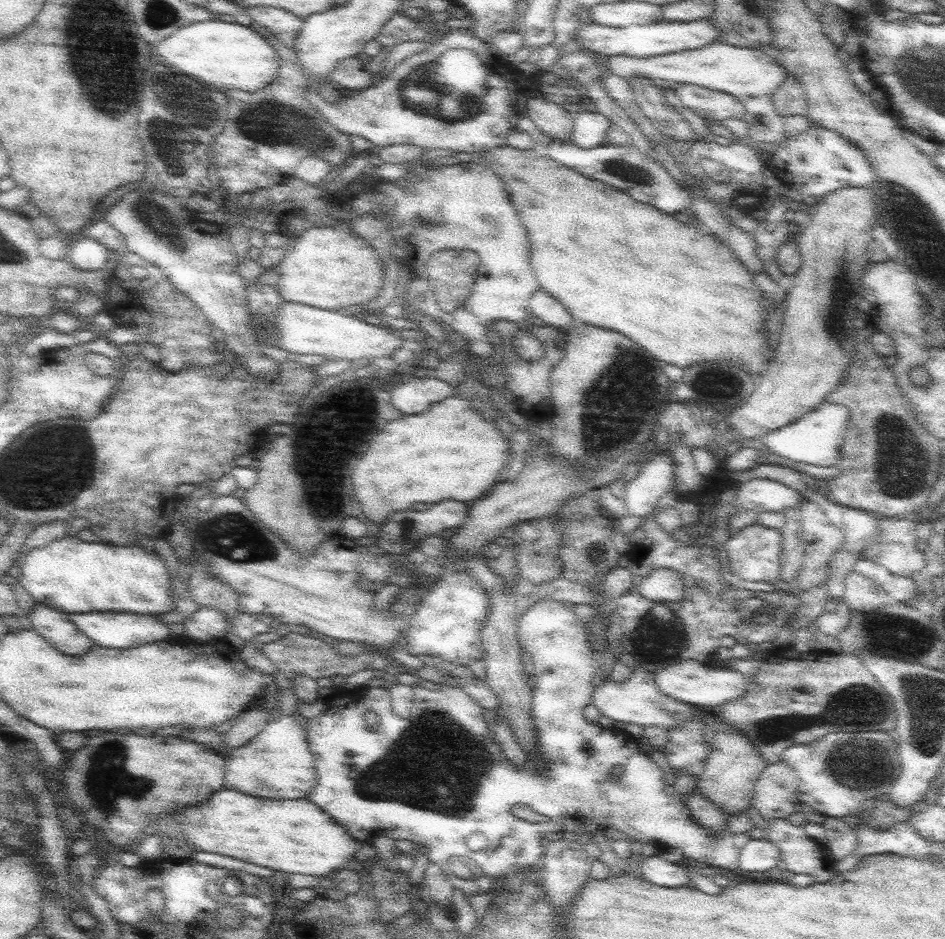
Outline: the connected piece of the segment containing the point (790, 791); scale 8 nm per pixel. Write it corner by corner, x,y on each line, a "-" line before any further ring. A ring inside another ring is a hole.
783,760
769,764
758,777
752,806
771,825
776,819
786,819
801,811
799,778

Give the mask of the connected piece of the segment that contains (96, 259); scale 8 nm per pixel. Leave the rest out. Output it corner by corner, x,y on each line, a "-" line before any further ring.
82,234
71,241
68,259
84,271
97,271
105,266
112,253
100,241

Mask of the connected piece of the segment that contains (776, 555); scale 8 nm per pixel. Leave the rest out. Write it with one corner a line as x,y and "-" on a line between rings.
754,523
726,541
725,550
728,553
728,562
732,575
749,582
775,583
780,580
782,568
783,539
781,530
768,528
764,524

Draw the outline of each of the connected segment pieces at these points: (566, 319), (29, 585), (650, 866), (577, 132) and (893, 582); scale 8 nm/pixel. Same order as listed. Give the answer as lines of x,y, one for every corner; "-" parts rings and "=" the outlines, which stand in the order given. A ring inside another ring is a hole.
537,290
530,301
530,312
536,318
540,318
548,327
564,328
575,324
573,316
568,309
545,290
=
77,536
60,538
50,545
30,551
22,565
21,584
30,592
36,603
46,604
62,612
125,612
136,614
170,614
174,607
173,587
170,572
158,555
150,555
144,549
131,546
98,544
79,540
=
656,852
649,857
640,857
641,869
644,878
652,884
676,888
677,886
692,886
689,872
678,862
670,862
=
579,111
575,117
571,138
573,143
588,150
608,142
607,134
612,124
604,114
=
863,558
858,560
853,570
864,577
871,578
889,594
895,603
909,605
916,598
916,583
911,578
896,576
872,560

